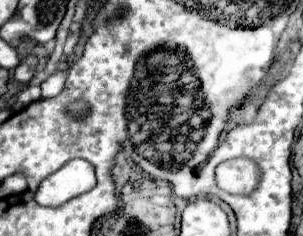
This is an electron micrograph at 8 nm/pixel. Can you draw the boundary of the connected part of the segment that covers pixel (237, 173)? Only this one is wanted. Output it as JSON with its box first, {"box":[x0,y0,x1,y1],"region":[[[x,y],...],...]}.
{"box":[217,158,261,194],"region":[[[233,158],[217,166],[217,186],[229,194],[251,194],[261,178],[261,168],[251,158]]]}

